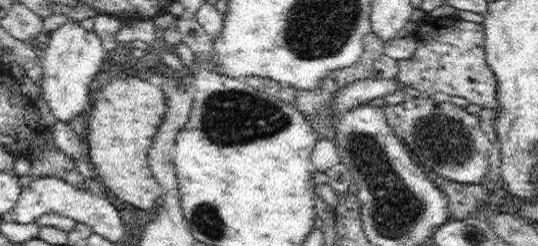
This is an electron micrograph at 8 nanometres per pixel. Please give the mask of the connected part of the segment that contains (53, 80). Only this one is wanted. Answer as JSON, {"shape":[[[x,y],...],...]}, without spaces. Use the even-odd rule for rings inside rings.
{"shape":[[[79,21],[68,22],[49,32],[47,48],[36,49],[40,60],[41,75],[36,78],[40,92],[56,118],[55,122],[70,124],[76,116],[87,117],[92,109],[93,93],[90,83],[98,74],[102,61],[107,56],[100,37],[80,27]]]}

